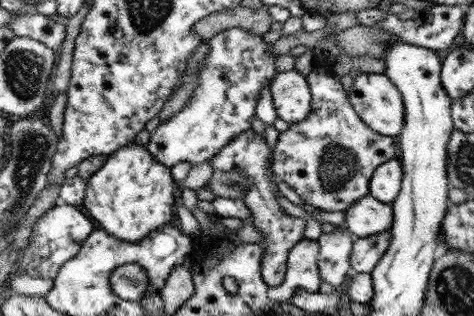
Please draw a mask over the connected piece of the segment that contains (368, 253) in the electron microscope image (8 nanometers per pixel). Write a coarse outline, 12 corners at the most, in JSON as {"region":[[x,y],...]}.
{"region":[[391,229],[356,238],[351,270],[370,273],[391,244]]}

